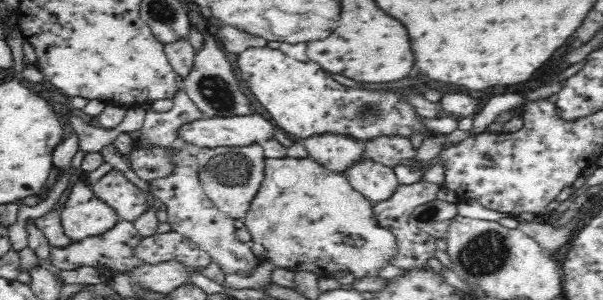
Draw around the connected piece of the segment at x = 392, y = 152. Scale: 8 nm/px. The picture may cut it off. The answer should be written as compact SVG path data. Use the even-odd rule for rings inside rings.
M382 137L365 145L364 160L393 170L415 155L411 142L397 137Z

